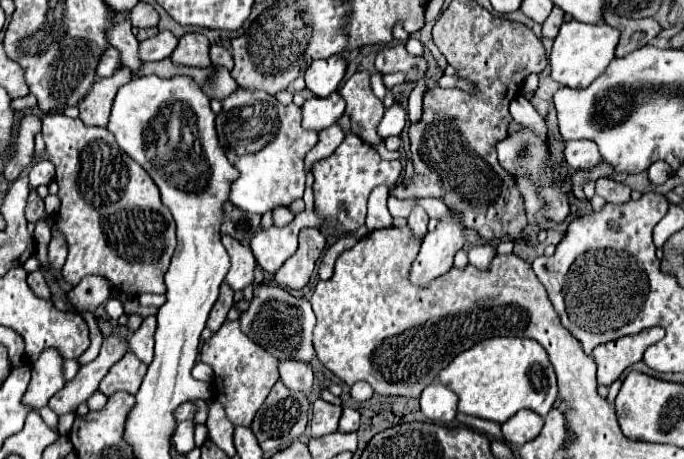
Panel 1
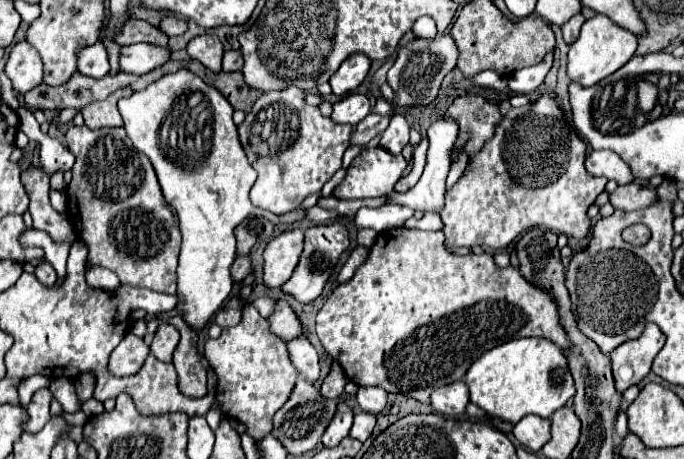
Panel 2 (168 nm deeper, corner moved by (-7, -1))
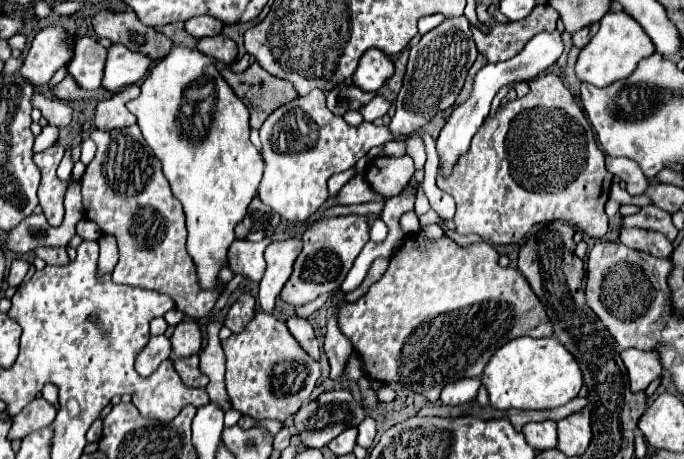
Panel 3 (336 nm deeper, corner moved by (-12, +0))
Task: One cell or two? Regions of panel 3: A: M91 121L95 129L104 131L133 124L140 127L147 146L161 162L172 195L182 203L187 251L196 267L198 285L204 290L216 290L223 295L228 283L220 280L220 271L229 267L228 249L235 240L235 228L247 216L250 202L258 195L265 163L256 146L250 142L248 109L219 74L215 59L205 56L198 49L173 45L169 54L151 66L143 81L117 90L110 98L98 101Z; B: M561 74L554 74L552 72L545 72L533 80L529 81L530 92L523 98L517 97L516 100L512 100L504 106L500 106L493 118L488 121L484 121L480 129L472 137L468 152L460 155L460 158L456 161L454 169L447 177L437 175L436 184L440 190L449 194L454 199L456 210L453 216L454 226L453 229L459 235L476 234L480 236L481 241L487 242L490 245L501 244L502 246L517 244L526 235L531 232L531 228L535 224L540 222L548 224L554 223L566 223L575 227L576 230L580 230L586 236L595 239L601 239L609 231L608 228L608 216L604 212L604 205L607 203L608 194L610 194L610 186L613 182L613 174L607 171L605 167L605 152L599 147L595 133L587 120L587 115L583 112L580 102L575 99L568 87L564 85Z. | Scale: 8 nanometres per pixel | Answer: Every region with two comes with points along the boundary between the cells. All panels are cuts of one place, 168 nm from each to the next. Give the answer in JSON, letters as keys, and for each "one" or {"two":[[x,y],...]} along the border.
{"A":{"two":[[140,83],[140,92],[126,104],[127,108],[135,116],[135,123]]},"B":"one"}

